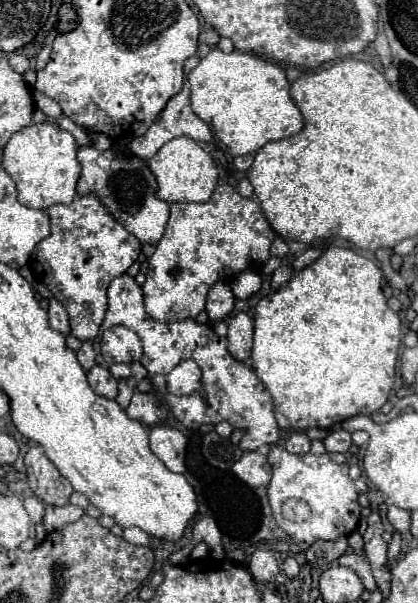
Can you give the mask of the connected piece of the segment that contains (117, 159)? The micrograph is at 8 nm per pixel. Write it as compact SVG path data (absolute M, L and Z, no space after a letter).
M93 145L79 147L77 159L83 167L77 183L77 193L97 195L97 199L111 213L111 217L121 223L129 233L133 233L141 243L157 245L163 237L165 223L169 219L169 203L155 197L157 181L151 169L147 167L147 161L137 155L125 155L115 147L107 151L97 151Z

